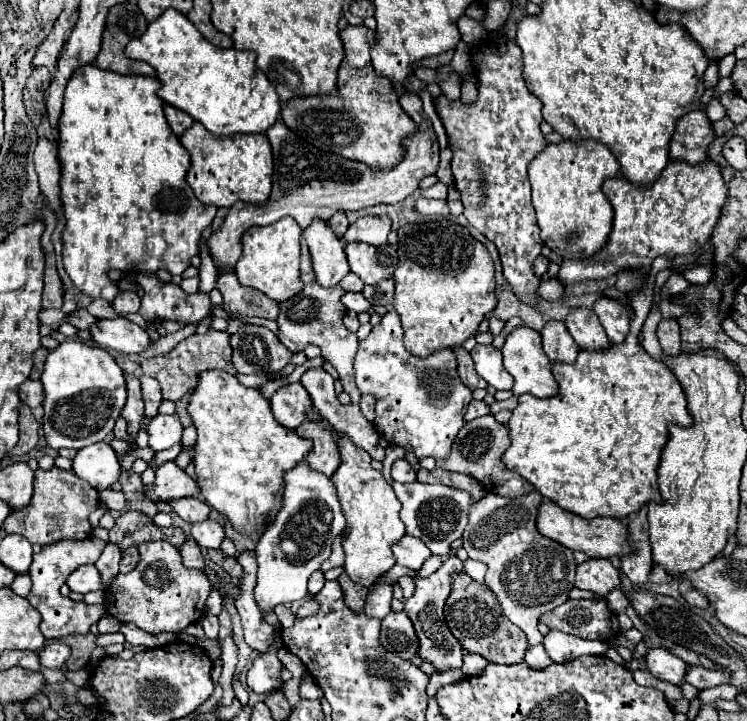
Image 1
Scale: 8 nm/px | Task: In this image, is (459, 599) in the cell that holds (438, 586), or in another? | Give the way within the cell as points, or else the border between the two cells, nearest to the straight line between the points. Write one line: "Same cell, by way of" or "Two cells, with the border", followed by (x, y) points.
Two cells, with the border (463, 572), (454, 578), (451, 594), (445, 603), (444, 616), (447, 627), (457, 638), (457, 641), (461, 643), (464, 652)

